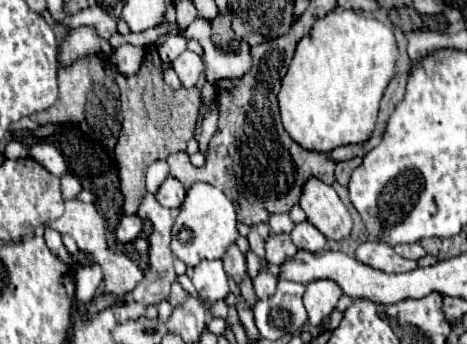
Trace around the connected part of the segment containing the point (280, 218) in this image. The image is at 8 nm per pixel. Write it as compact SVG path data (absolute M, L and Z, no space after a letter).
M275 213L273 217L269 217L269 227L271 227L271 233L291 233L295 223L289 219L287 213Z

